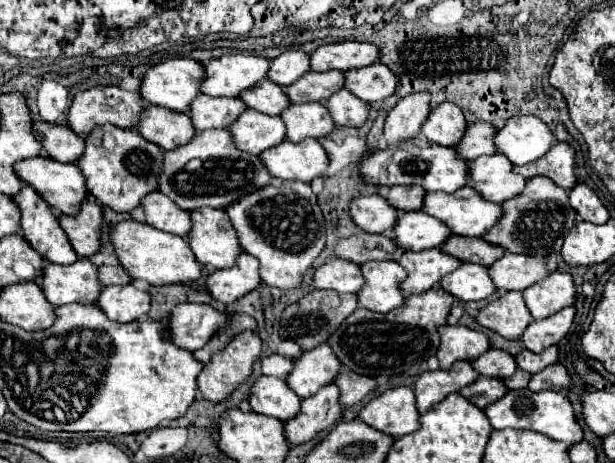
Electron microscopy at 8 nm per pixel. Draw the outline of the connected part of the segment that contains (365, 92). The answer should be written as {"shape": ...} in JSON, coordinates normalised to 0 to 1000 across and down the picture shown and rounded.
{"shape":[[[605,136],[598,145],[559,153],[559,192],[595,222],[611,222],[641,205],[641,197],[647,192],[647,175],[628,140]]]}

